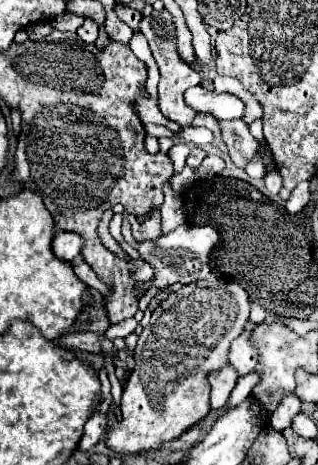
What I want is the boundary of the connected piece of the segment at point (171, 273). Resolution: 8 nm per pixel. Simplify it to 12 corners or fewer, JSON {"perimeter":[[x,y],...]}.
{"perimeter":[[184,224],[156,240],[138,242],[164,290],[210,274],[220,240],[212,226]]}

